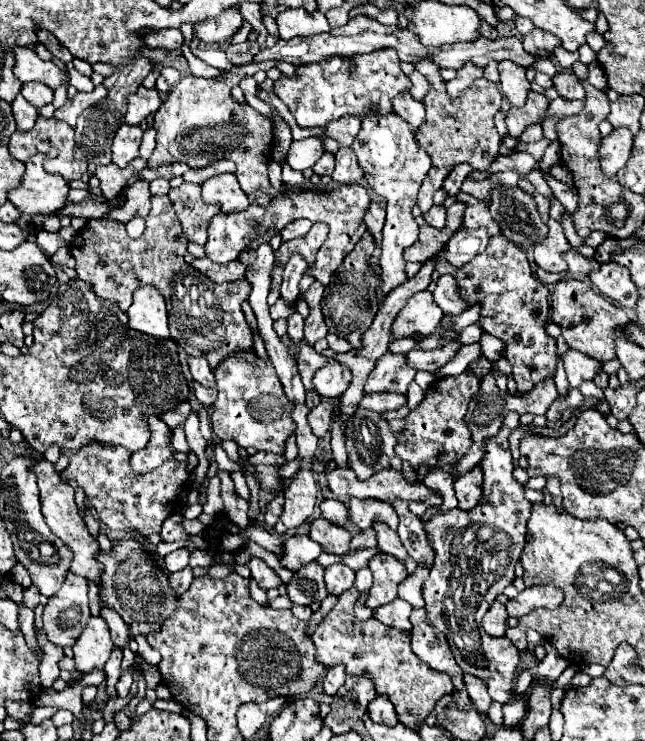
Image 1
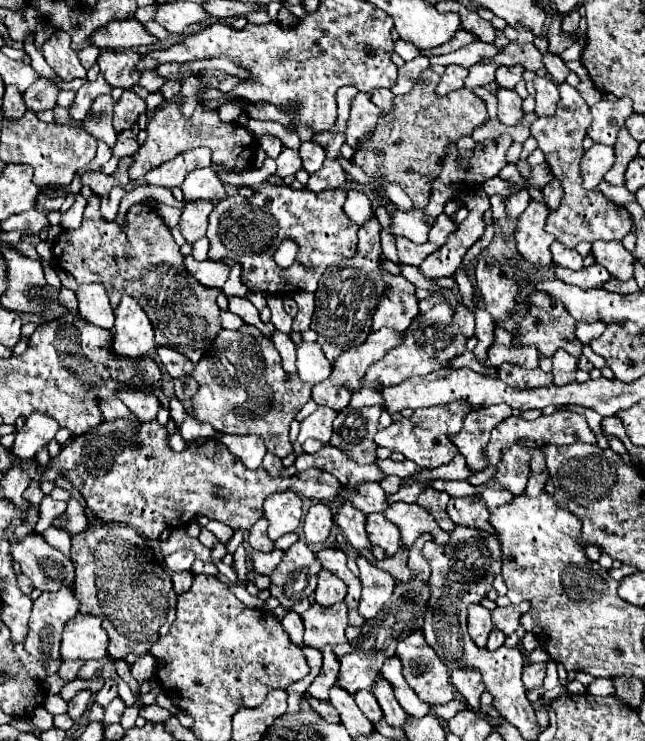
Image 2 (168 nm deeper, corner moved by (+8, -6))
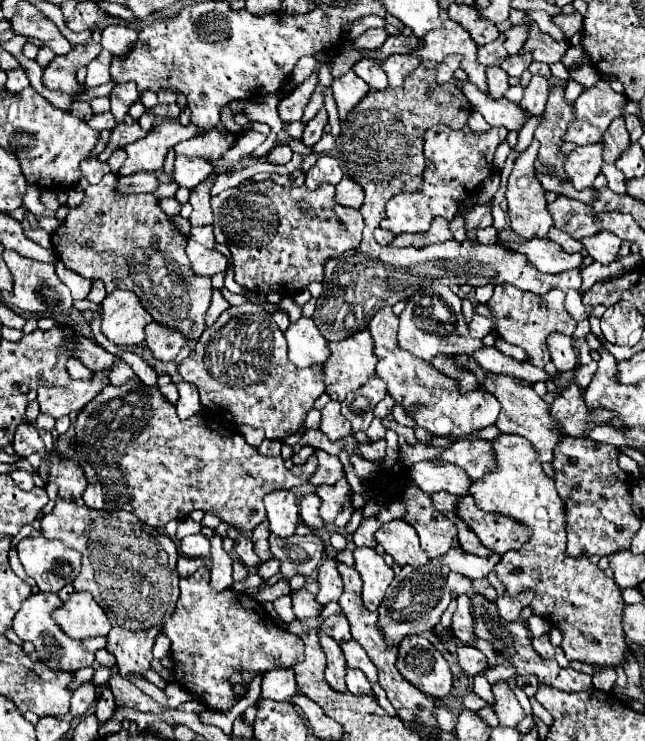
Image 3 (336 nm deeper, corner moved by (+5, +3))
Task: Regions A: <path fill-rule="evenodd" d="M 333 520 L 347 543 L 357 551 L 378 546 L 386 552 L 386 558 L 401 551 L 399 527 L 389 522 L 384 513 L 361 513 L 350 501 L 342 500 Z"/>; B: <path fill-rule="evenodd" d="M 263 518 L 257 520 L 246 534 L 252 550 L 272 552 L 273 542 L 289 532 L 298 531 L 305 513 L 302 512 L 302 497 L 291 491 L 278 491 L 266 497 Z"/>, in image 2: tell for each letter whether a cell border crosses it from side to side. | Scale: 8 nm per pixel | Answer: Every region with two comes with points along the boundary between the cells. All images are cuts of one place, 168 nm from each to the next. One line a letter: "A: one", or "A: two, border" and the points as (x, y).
A: two, border (367, 514), (364, 529), (372, 546)
B: two, border (263, 516), (267, 521), (267, 537), (272, 542)

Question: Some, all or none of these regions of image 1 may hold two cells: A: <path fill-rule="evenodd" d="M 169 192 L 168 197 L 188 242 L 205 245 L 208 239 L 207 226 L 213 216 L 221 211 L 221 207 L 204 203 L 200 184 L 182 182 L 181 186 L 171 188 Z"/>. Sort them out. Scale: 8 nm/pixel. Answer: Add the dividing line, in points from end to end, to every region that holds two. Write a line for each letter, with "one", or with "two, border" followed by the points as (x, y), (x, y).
A: one

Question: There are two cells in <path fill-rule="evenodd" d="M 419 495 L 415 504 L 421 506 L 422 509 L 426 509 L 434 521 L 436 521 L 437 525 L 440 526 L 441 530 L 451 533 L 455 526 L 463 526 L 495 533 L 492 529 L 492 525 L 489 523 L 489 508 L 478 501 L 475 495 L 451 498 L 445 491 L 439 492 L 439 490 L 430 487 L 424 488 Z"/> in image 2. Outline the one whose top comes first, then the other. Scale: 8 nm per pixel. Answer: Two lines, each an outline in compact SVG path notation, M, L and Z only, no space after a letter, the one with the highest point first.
M430 487L424 488L419 495L415 504L421 506L422 509L426 509L434 521L436 521L437 525L440 526L441 530L449 533L453 532L455 528L454 522L449 520L446 512L450 495L445 491L439 492L439 490Z
M475 495L462 498L450 497L446 512L455 526L495 533L489 523L489 508L478 501Z

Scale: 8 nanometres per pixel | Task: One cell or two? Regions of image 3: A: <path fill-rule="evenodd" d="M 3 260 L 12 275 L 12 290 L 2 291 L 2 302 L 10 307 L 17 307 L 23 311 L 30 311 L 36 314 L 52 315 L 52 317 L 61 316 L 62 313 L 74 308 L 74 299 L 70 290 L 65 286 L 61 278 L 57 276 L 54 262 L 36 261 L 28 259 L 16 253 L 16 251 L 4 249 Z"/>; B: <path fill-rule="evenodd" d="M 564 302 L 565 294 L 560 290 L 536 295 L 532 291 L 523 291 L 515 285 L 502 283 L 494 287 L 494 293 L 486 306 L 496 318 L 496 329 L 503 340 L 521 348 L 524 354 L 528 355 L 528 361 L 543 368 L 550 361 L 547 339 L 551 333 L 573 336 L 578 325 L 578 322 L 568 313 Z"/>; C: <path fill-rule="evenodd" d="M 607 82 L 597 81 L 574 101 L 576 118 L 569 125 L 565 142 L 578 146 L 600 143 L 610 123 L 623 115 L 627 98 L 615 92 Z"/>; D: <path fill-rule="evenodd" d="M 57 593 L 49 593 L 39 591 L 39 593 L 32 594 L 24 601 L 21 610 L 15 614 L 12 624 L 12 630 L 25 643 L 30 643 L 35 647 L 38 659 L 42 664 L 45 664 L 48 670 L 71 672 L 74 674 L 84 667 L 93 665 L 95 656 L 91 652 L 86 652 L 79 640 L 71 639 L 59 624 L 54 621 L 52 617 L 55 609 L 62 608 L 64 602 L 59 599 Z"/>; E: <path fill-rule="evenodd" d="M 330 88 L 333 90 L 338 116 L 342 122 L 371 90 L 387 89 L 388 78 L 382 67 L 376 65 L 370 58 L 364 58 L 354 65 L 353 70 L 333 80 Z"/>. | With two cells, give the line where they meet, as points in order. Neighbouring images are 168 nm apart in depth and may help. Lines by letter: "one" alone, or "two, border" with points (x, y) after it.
A: one
B: one
C: one
D: one
E: two, border (352, 71), (362, 80), (371, 89)

